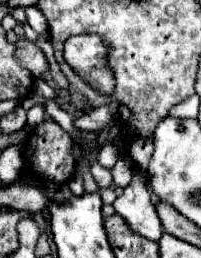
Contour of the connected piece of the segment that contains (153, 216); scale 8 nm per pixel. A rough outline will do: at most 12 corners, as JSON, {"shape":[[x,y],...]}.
{"shape":[[136,164],[114,208],[134,232],[154,242],[164,228]]}

